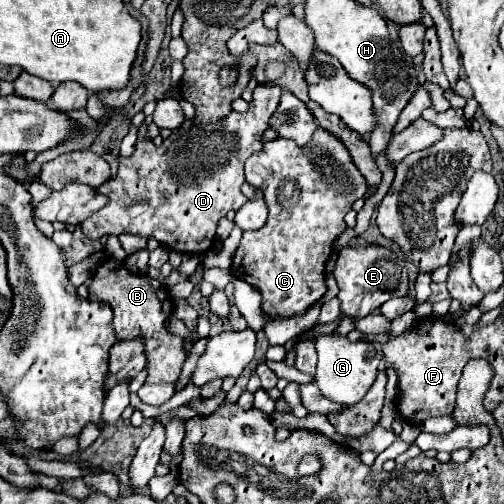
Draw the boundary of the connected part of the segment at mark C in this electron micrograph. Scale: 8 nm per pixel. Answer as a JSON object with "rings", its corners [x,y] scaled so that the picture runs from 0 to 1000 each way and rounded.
{"rings":[[[629,250],[621,274],[605,290],[589,290],[569,274],[526,282],[522,298],[506,302],[486,321],[486,353],[498,369],[522,377],[526,401],[534,405],[534,433],[522,452],[482,464],[478,484],[462,508],[458,544],[518,579],[518,615],[526,619],[526,627],[573,631],[585,623],[605,623],[649,579],[645,524],[661,500],[665,476],[685,456],[681,429],[696,417],[704,397],[728,385],[728,357],[700,325],[685,286],[637,250]]]}

